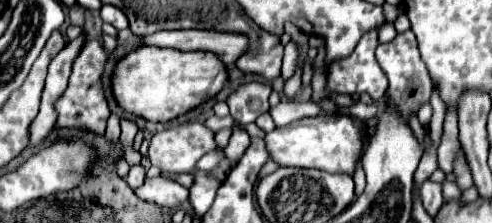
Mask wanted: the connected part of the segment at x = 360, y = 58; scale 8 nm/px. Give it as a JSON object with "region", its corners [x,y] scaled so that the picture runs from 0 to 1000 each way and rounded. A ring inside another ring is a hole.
{"region":[[[766,130],[742,148],[713,256],[689,265],[669,300],[665,399],[685,417],[748,417],[770,453],[789,390],[789,354],[762,265]]]}

